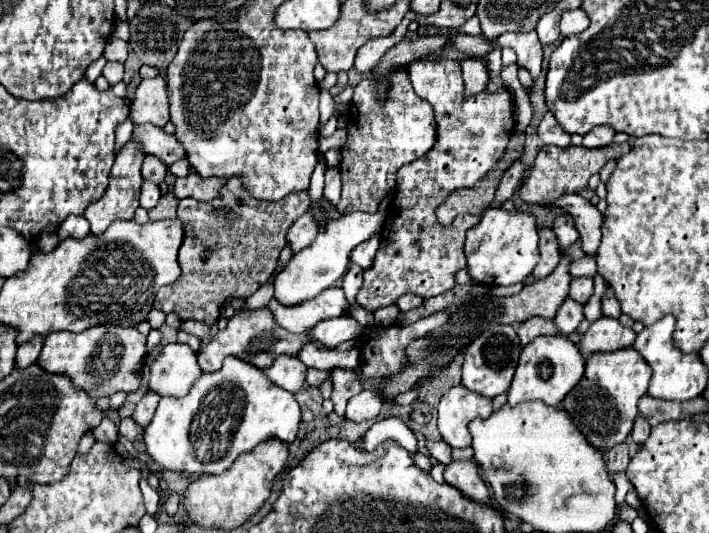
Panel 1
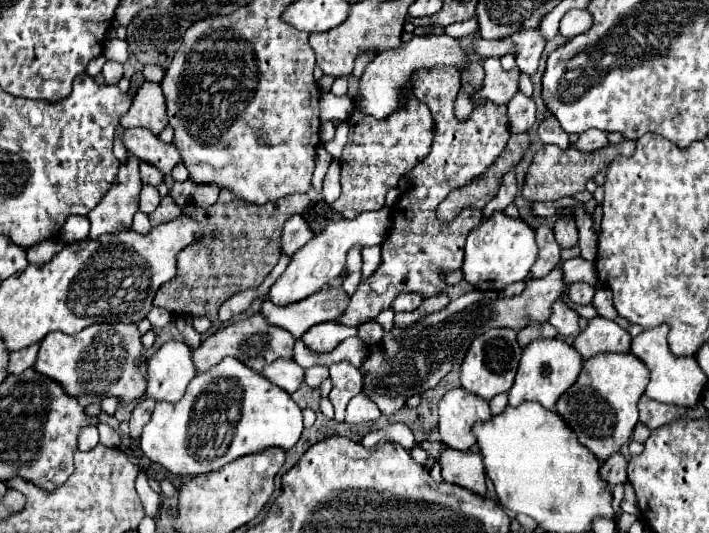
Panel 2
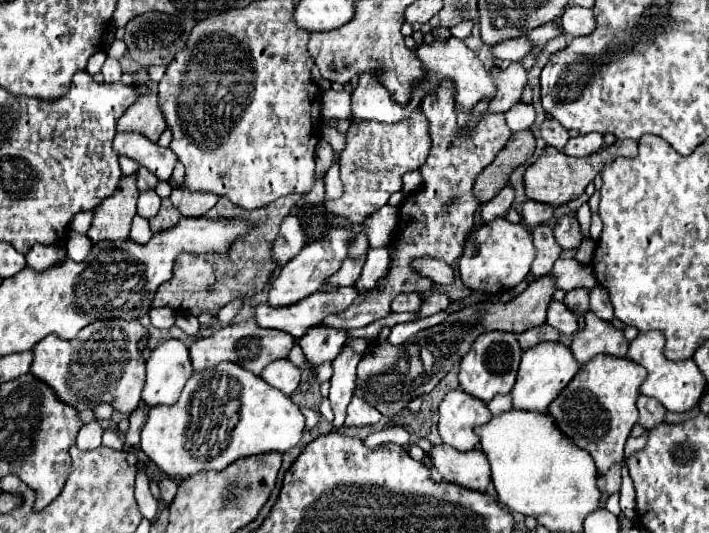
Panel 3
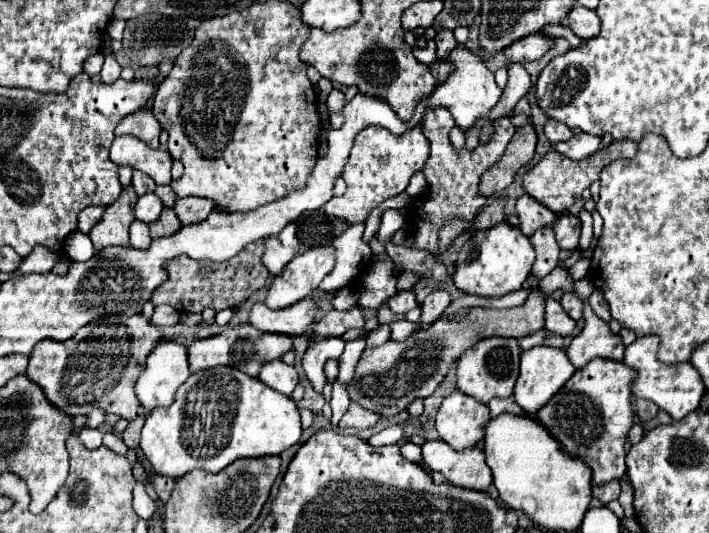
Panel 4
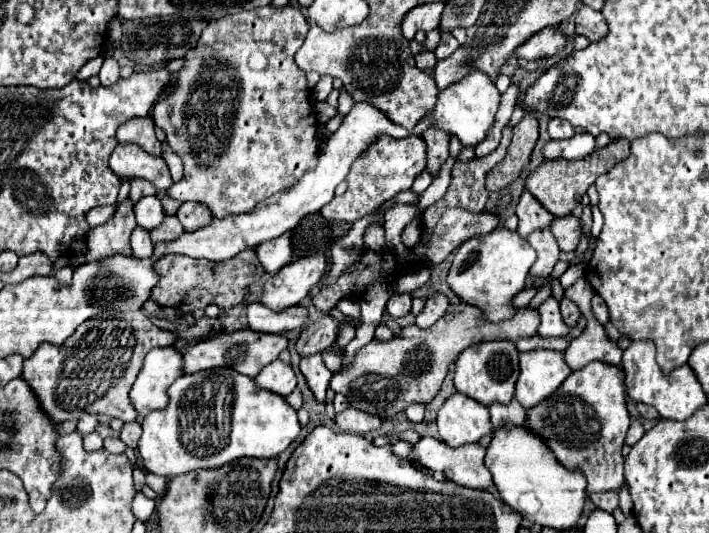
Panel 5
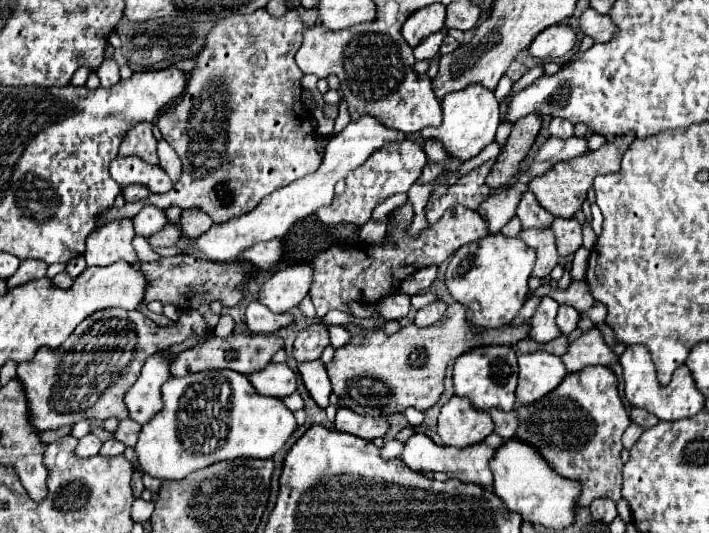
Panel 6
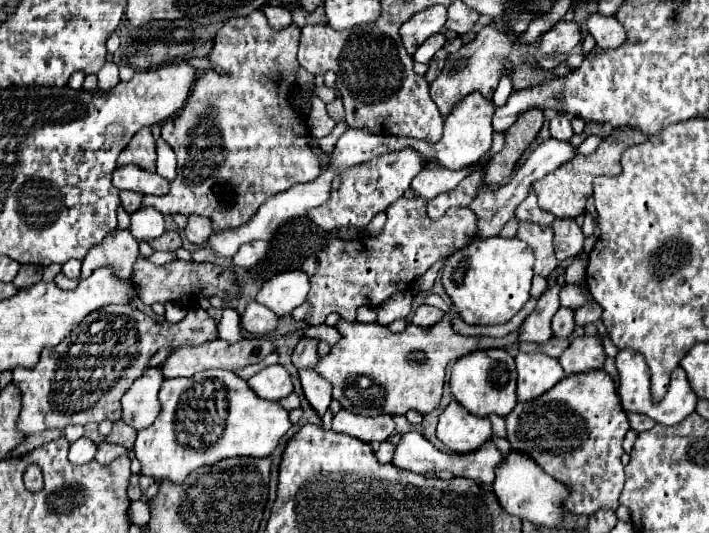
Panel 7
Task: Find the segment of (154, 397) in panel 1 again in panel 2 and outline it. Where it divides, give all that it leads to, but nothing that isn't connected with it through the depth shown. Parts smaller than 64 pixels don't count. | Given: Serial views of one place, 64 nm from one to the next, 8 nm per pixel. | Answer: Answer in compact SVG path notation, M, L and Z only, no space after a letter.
M142 398L140 402L138 402L138 406L134 408L134 412L132 412L132 416L130 416L130 438L132 440L138 440L140 438L140 432L142 432L142 428L144 428L144 424L148 424L148 420L150 420L150 416L152 416L152 408L154 408L154 400L150 400L150 398Z

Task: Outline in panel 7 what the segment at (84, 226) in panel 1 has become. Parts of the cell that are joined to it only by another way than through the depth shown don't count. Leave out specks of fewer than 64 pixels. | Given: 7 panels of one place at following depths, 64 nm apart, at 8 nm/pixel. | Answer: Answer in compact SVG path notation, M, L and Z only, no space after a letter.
M256 10L256 12L250 12L248 16L244 18L230 18L222 30L216 34L216 40L214 40L214 48L212 48L212 54L210 54L210 62L220 66L222 70L228 70L228 76L222 76L214 70L206 70L194 84L194 90L192 90L192 96L188 98L188 104L182 108L180 116L176 116L174 120L168 120L162 124L162 138L172 146L172 150L176 152L176 158L178 158L178 168L176 168L176 180L170 182L170 192L168 196L146 196L144 198L144 204L146 206L154 206L158 212L162 212L164 216L166 214L184 214L184 216L190 216L190 214L196 214L196 216L206 216L210 218L212 222L212 228L214 232L220 232L220 230L232 230L234 226L238 224L244 224L252 218L252 214L256 212L256 208L260 208L260 204L264 204L264 200L272 198L272 194L278 194L278 192L284 192L296 184L304 184L304 182L312 182L316 178L316 174L320 174L320 162L314 154L314 150L310 148L310 134L308 134L308 128L302 120L302 116L292 108L290 104L290 96L292 96L292 86L296 84L296 68L298 68L298 60L296 60L296 52L298 52L298 38L300 38L300 28L298 26L288 26L286 30L280 30L280 32L274 32L268 22L266 22L266 16Z

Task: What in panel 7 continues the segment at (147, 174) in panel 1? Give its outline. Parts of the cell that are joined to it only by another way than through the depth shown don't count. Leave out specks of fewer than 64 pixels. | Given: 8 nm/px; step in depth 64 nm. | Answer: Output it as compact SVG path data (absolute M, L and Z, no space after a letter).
M120 192L122 206L124 206L124 210L126 210L128 214L136 212L136 210L142 206L142 198L144 198L144 196L140 196L140 194L136 194L136 192Z

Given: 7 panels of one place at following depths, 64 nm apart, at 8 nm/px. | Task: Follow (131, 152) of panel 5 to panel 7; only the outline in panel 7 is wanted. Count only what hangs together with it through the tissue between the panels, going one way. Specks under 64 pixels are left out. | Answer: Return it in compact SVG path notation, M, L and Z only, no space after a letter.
M132 164L126 166L126 168L116 168L112 182L114 182L114 186L118 190L140 192L144 196L148 196L148 194L152 194L152 196L166 196L168 190L170 190L170 182L164 180L160 174L146 172L142 168L132 166Z

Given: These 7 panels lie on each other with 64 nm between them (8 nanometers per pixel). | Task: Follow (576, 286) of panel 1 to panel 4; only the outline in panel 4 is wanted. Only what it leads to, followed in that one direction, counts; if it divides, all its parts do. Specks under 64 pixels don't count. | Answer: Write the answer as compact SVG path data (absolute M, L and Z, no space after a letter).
M566 292L566 294L562 296L560 304L562 304L562 308L566 310L566 314L568 314L574 322L578 322L578 320L582 318L582 300L580 300L578 296L574 296L572 292Z

